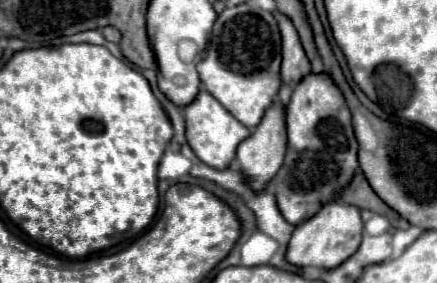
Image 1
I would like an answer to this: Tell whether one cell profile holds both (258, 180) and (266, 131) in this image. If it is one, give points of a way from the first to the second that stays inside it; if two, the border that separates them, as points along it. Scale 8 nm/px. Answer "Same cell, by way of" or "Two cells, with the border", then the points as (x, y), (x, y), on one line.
Same cell, by way of (260, 179)

